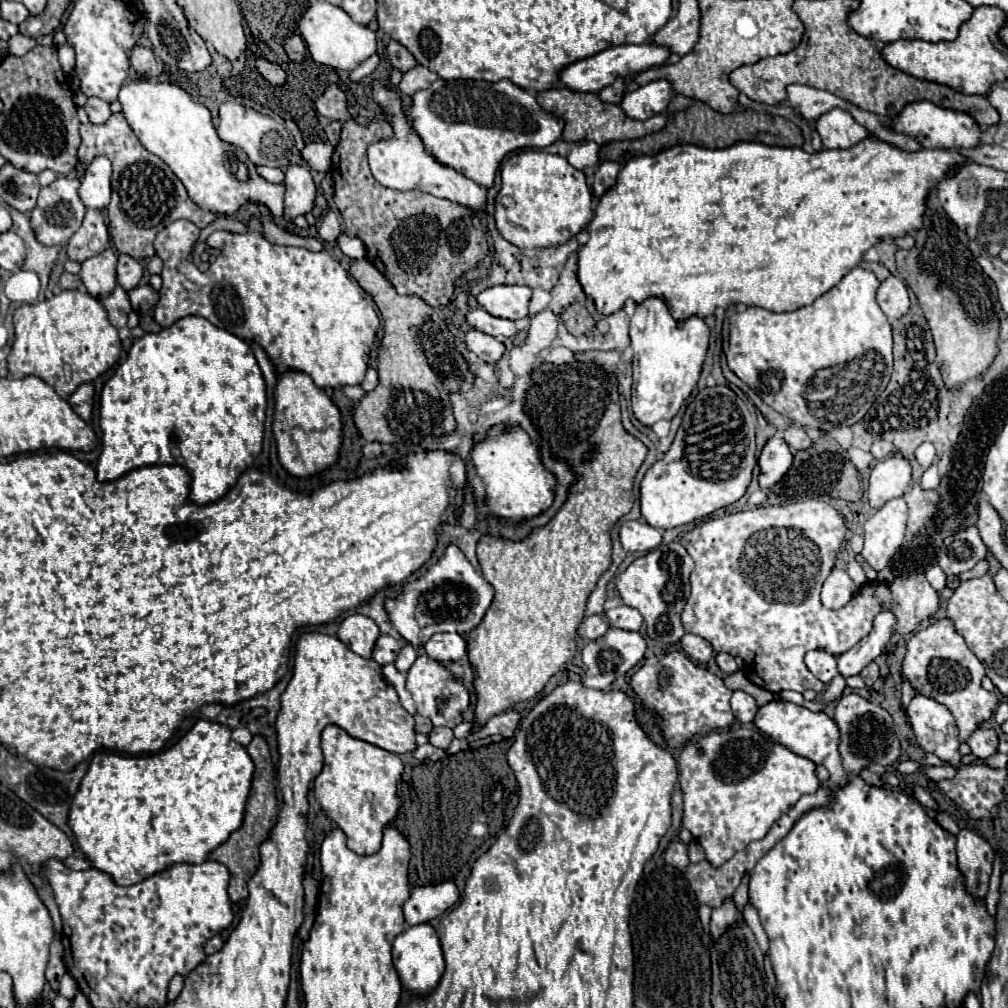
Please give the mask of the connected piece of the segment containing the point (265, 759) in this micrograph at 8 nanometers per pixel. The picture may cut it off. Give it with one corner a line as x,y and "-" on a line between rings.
256,735
252,739
252,743
246,747
254,765
256,765
256,771
254,771
254,779
252,779
252,793
248,797
248,805
246,805
246,815
244,815
244,823
238,831
234,831
230,835
230,839
226,843
222,843
218,849
214,849
210,853
210,859
218,861
218,863
224,863
228,869
230,869
230,899
234,903
242,901
248,897
248,881
250,877
256,873
258,865
260,865
260,843
264,843
270,835
270,829
276,825
276,815
278,815
278,801
276,801
276,779
274,779
274,763
272,763
272,757
270,757
270,749
268,749
268,743
262,735

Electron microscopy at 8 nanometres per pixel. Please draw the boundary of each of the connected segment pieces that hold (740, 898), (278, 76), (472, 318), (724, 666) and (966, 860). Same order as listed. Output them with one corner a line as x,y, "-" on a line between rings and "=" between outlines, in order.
746,873
746,875
742,877
740,887
738,887
736,893
734,893
734,903
736,903
738,909
742,909
742,907
748,903
748,881
750,881
750,877
748,877
748,873
=
258,57
258,67
262,67
264,79
266,79
268,83
272,83
272,85
284,85
284,83
286,83
286,73
284,73
284,69
282,69
280,65
270,63
270,61
=
482,307
470,311
468,317
466,317
466,321
468,321
468,325
472,325
474,329
484,331
484,333
488,333
488,335
492,335
492,337
500,337
500,339
502,339
502,337
514,337
514,335
518,333
514,321
502,319
502,317
494,317
494,315
490,315
488,311
484,311
=
716,653
714,659
716,659
718,667
720,667
724,673
728,673
728,675
734,673
734,671
738,671
738,665
736,665
736,661
734,661
734,657
732,657
730,653
=
970,829
958,833
958,863
966,877
966,887
974,897
984,899
992,873
994,851
990,843

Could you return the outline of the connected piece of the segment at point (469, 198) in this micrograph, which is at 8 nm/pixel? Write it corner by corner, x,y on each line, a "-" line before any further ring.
378,81
372,83
372,89
374,89
374,101
378,105
382,105
384,111
392,117
390,125
394,129
392,139
384,139
384,141
378,141
378,143
368,147
368,161
370,161
370,169
372,169
372,175
376,177
376,181
384,187
390,187
390,189
400,189
400,191
418,189
418,191
432,193
434,197
450,199
450,201
454,201
458,205
464,205
472,211
486,211
486,189
482,189
478,183
464,177
462,173
458,173
458,171
454,171
446,165
440,165
424,149
424,143
414,133
414,129
410,127
410,123
408,123
408,119
402,111
398,93
382,87

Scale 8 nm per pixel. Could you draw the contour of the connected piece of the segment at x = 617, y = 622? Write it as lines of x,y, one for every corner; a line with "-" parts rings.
626,605
604,611
604,615
608,617
610,627
620,627
620,629
628,629
628,631
638,631
642,627
642,621
644,621
638,609
626,607

